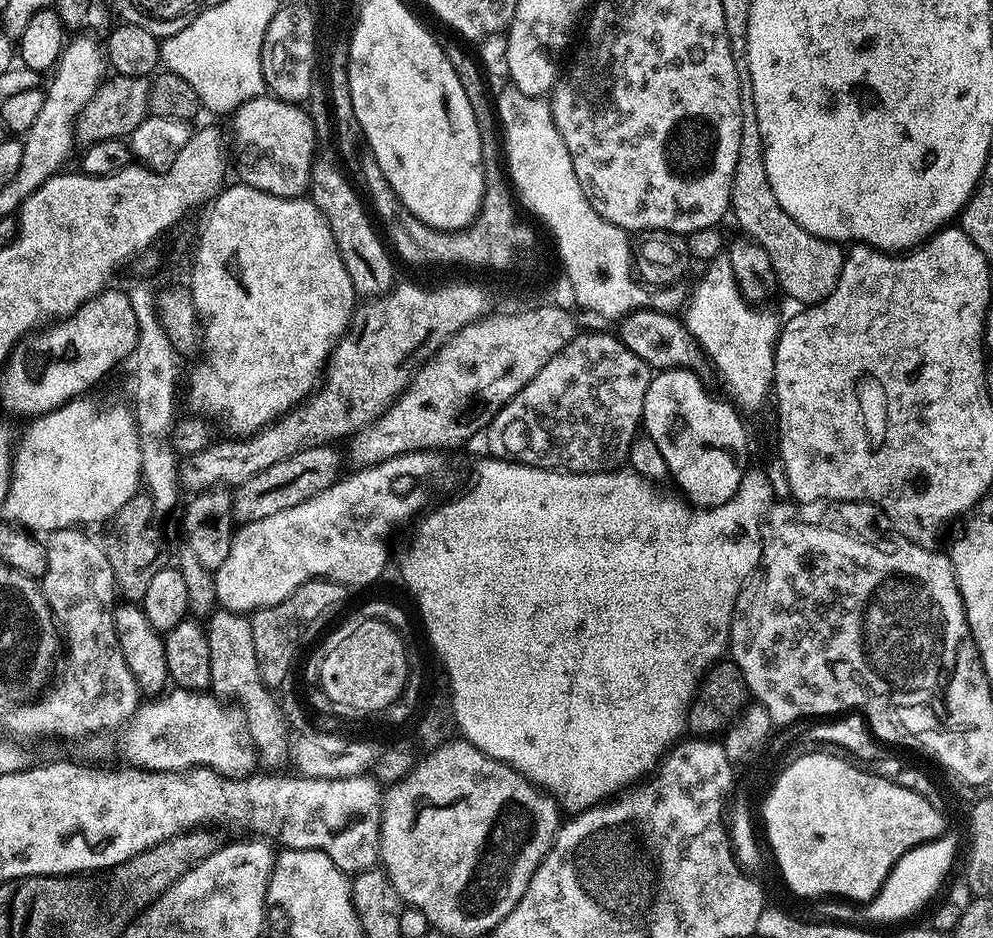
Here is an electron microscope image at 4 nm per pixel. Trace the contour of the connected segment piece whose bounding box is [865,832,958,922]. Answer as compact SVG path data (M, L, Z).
M946 832L936 840L919 844L899 859L882 887L867 903L866 914L874 922L894 922L916 913L938 890L956 856L958 838Z

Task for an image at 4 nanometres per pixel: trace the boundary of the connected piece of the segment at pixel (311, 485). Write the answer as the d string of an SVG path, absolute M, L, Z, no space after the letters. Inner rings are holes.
M326 444L317 448L302 448L298 454L282 462L274 462L274 466L266 466L266 470L254 474L246 482L235 485L232 492L233 521L242 525L258 522L258 518L270 518L270 514L290 510L290 506L298 506L298 502L306 502L306 498L314 498L314 494L335 484L342 476L340 456L336 450Z

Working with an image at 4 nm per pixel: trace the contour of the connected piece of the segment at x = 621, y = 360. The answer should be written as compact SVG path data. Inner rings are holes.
M584 332L573 336L572 341L567 344L562 351L554 354L538 374L523 388L510 402L506 402L503 408L498 410L498 414L493 416L492 421L488 423L486 437L488 436L488 448L493 457L501 460L515 460L517 464L529 464L531 468L555 468L562 472L610 472L619 469L627 461L628 452L632 448L632 441L638 435L638 429L641 427L643 418L643 399L646 398L647 387L653 378L653 369L649 368L638 354L634 354L620 340L619 335L608 332Z

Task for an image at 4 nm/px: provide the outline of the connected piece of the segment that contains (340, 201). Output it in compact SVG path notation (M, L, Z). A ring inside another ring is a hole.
M313 163L312 166L312 183L310 185L312 205L319 210L322 218L326 218L326 222L334 234L334 242L338 246L340 257L346 266L346 274L350 274L350 282L354 286L357 297L384 296L394 287L394 279L392 280L393 257L390 255L362 196L362 201L360 201L355 186L334 165L320 163Z

